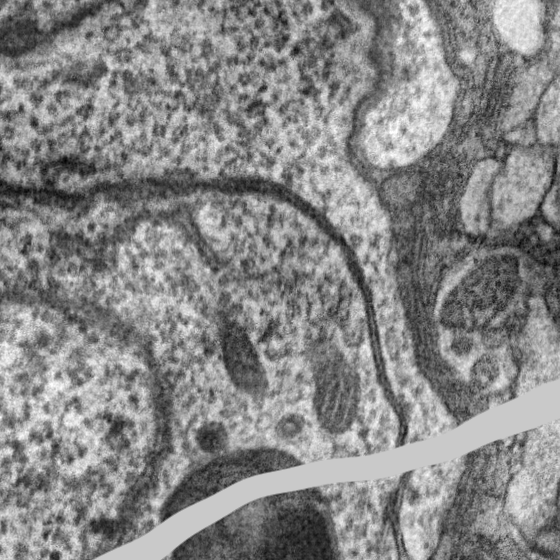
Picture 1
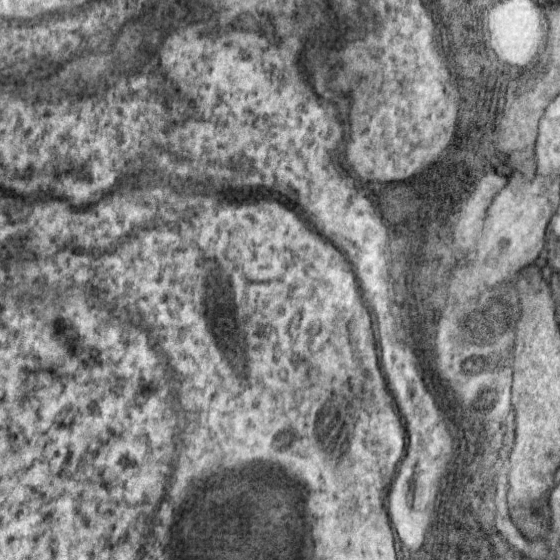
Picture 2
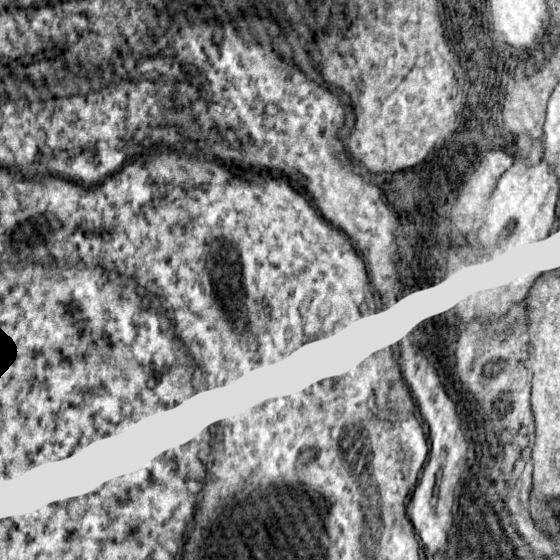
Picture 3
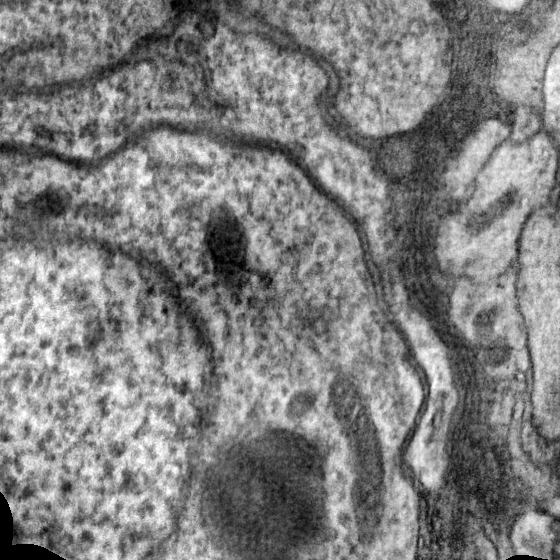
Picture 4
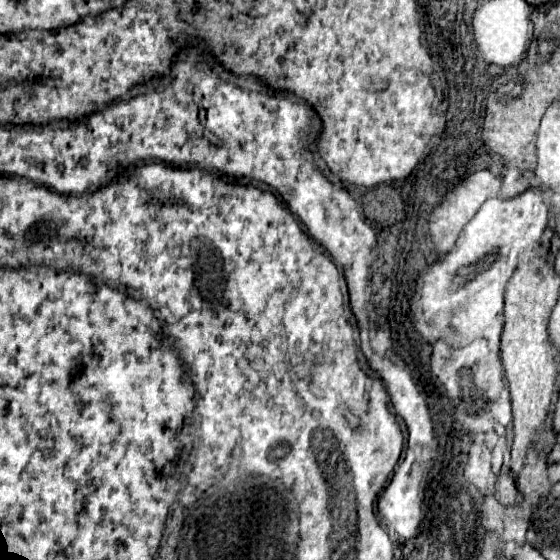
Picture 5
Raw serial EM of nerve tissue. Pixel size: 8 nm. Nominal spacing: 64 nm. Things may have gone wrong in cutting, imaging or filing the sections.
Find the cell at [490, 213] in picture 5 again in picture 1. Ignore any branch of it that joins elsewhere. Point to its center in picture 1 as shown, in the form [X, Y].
[517, 195]

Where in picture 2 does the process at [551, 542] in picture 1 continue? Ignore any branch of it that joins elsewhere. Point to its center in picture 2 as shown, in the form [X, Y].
[533, 522]

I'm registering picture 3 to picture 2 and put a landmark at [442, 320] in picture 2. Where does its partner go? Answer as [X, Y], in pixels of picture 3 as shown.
[463, 325]

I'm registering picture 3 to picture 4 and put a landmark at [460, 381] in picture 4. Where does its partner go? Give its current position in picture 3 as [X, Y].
[462, 436]

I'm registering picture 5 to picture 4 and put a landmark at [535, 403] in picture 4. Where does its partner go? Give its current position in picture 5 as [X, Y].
[514, 457]

